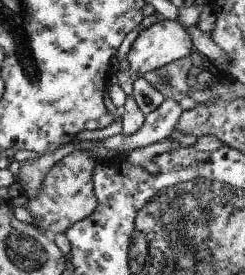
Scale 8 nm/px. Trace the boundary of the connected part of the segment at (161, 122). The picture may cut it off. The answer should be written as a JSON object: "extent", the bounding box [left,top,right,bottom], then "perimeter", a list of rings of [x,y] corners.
{"extent":[65,98,182,156],"perimeter":[[[163,98],[162,103],[158,105],[154,111],[144,116],[143,124],[136,133],[125,136],[120,133],[115,136],[100,141],[75,141],[70,142],[65,147],[78,147],[81,150],[91,150],[93,146],[104,147],[106,149],[115,150],[119,156],[131,152],[136,148],[144,148],[145,146],[158,142],[160,139],[166,139],[173,129],[182,109],[178,106],[178,102],[172,98]]]}

